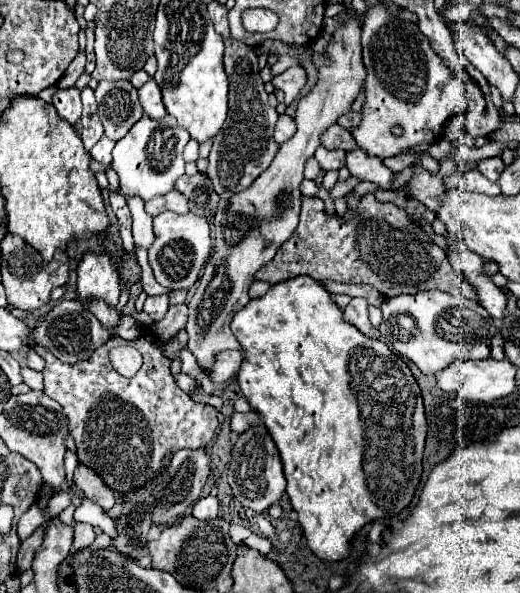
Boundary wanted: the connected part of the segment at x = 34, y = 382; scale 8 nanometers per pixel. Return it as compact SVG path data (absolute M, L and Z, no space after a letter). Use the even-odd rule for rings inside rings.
M23 368L21 370L21 376L23 376L23 382L31 388L31 390L43 390L43 374L41 372L35 372L31 368Z

